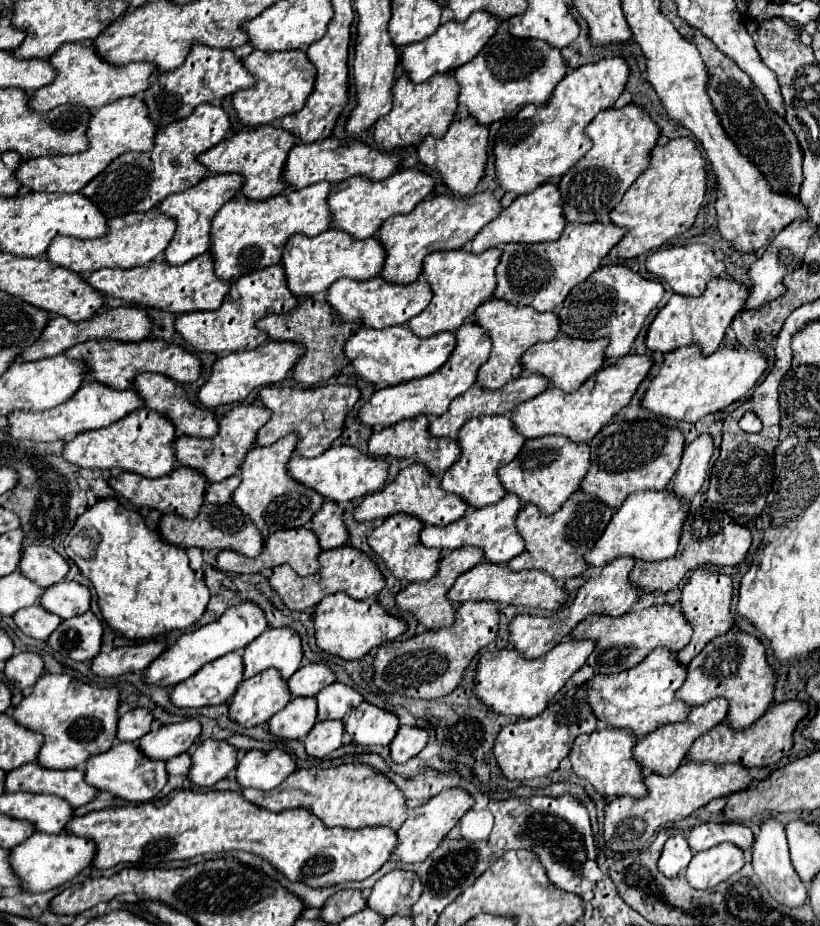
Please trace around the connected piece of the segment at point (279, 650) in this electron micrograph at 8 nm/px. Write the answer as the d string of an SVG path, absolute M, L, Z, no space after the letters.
M269 628L255 638L243 652L243 678L251 678L263 670L275 668L287 680L301 664L301 640L291 628Z

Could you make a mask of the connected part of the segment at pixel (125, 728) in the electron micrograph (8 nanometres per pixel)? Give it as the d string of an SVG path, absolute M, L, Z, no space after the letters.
M143 708L125 712L117 724L117 740L137 744L139 738L149 732L151 722L153 722L153 716Z

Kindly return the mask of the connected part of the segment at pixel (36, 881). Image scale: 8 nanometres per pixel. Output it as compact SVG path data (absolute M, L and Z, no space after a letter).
M33 834L23 844L9 850L9 864L13 874L19 878L19 886L25 892L47 892L69 882L83 868L89 866L93 858L95 844L87 838L59 834Z

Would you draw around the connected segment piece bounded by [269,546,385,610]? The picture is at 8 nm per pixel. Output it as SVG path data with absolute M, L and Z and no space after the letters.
M339 546L335 550L327 550L319 554L319 572L313 576L297 576L289 564L277 566L269 578L271 588L279 594L279 598L283 600L283 604L289 610L307 610L313 608L323 596L327 594L337 594L337 592L345 592L355 600L367 600L379 594L379 590L383 588L383 576L377 570L377 566L359 550L351 548L351 546Z

